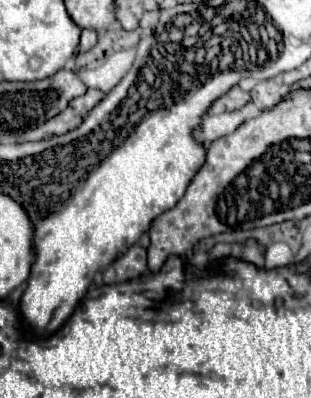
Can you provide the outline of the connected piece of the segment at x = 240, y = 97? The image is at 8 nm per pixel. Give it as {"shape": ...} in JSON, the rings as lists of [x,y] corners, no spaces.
{"shape":[[[239,86],[231,88],[227,96],[221,96],[209,110],[209,114],[221,114],[221,112],[235,112],[241,110],[245,104],[251,102],[251,94],[247,90],[241,90]]]}

